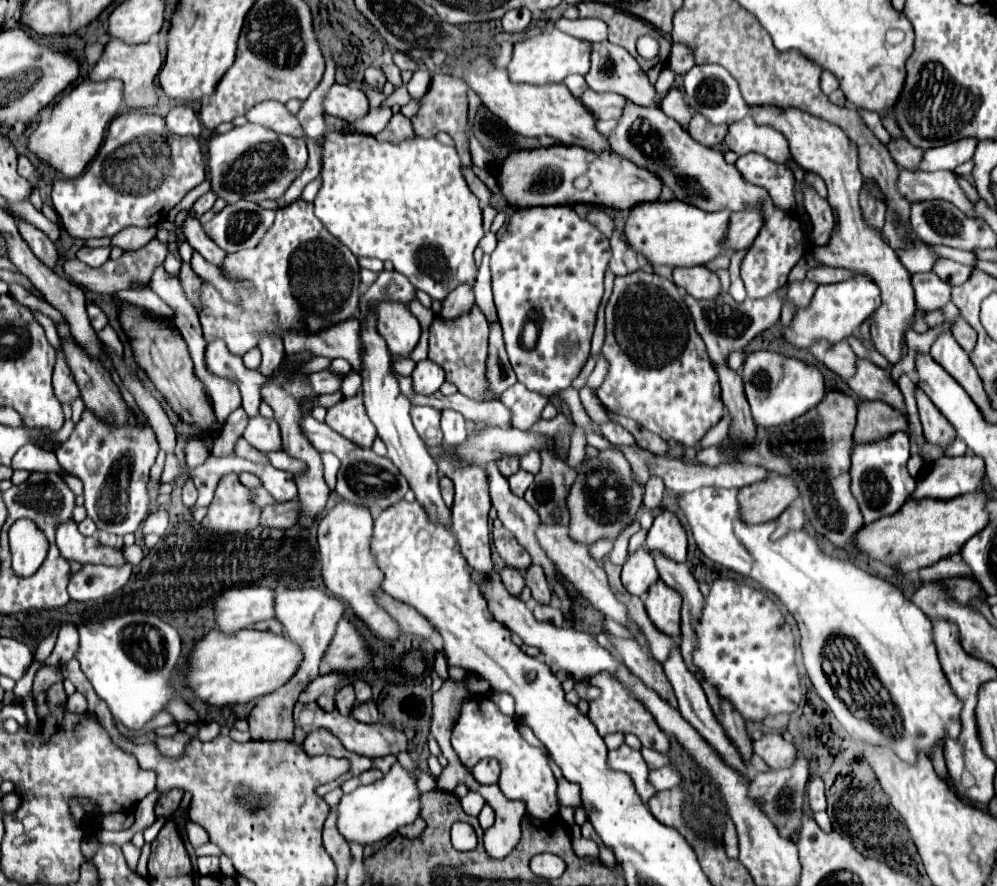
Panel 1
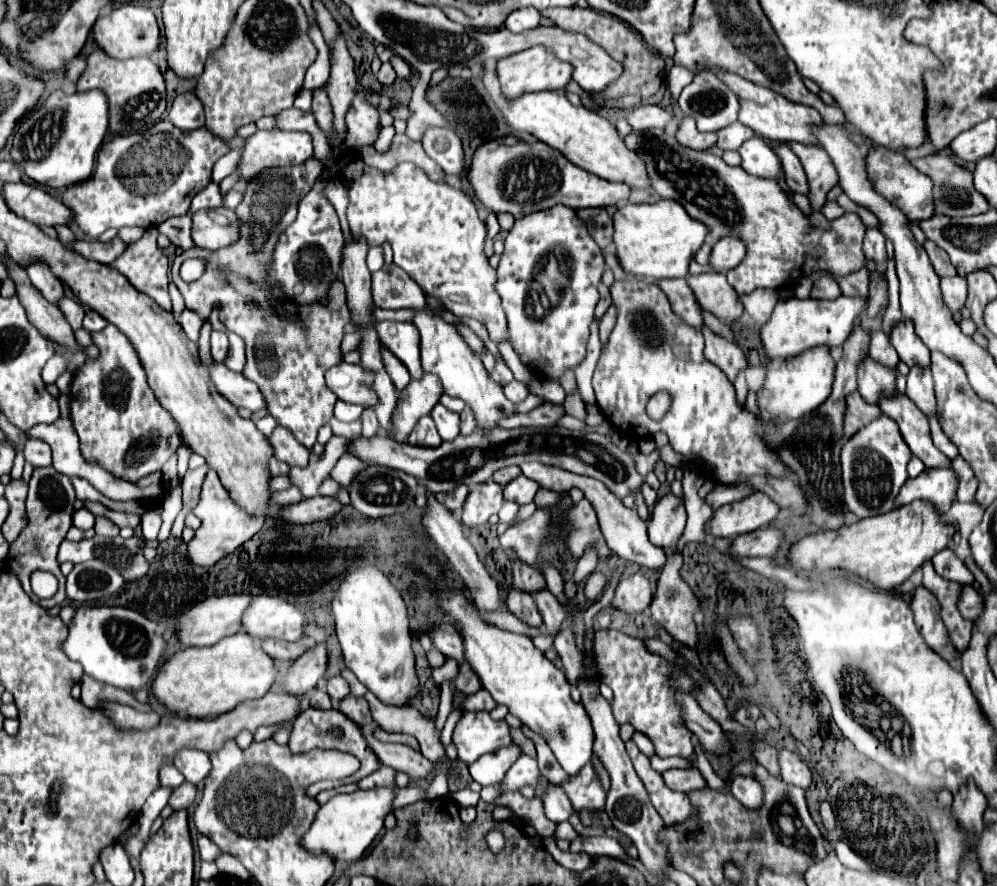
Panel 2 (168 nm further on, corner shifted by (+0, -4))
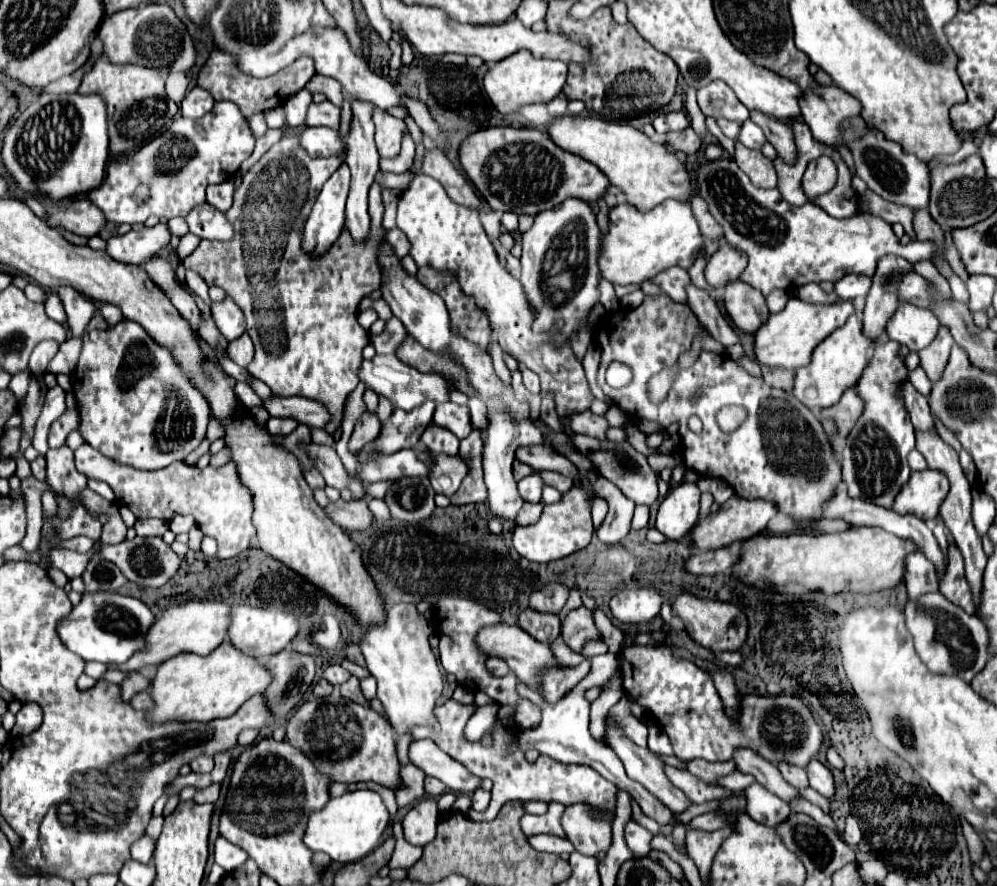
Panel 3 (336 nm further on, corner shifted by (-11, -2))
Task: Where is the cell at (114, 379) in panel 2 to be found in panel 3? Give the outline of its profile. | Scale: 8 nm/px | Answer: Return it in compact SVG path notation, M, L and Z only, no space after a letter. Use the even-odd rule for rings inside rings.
M123 319L111 331L87 331L83 335L79 363L71 373L71 385L81 415L81 437L109 459L137 469L163 469L175 461L183 461L205 439L211 419L207 399L195 389L187 375L171 351L155 343L135 321Z

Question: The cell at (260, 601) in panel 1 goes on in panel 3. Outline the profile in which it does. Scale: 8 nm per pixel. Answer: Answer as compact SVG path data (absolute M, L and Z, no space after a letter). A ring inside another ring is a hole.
M189 601L177 607L165 609L151 629L147 631L147 641L141 651L137 651L127 663L123 665L109 665L109 669L121 669L121 671L137 671L145 665L161 665L163 661L175 657L177 653L197 653L207 655L215 647L219 647L227 637L227 613L231 611L231 605L219 603L219 601Z

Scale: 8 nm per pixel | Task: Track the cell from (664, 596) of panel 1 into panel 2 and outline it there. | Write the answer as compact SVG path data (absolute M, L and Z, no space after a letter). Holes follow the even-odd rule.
M680 553L668 557L668 567L664 567L664 571L660 573L656 595L652 599L650 609L652 609L652 617L672 635L674 641L694 649L698 645L698 639L696 639L696 623L694 623L692 615L698 609L698 599L694 597L692 589L682 581L682 577L678 573L680 567L682 567L682 555Z

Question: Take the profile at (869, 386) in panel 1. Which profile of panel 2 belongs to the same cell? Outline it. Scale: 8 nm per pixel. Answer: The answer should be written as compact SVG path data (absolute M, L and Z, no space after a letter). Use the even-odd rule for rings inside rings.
M882 395L878 407L884 415L898 423L906 445L926 467L950 467L950 459L942 455L932 443L928 419L920 415L920 409L906 395Z

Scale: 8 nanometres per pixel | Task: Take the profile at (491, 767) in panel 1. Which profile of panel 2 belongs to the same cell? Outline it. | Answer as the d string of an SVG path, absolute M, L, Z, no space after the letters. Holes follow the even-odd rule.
M518 745L502 747L500 751L492 751L488 755L482 755L476 763L470 765L470 775L482 787L498 785L500 779L506 775L508 767L512 767L512 763L516 761L516 755L520 755Z

